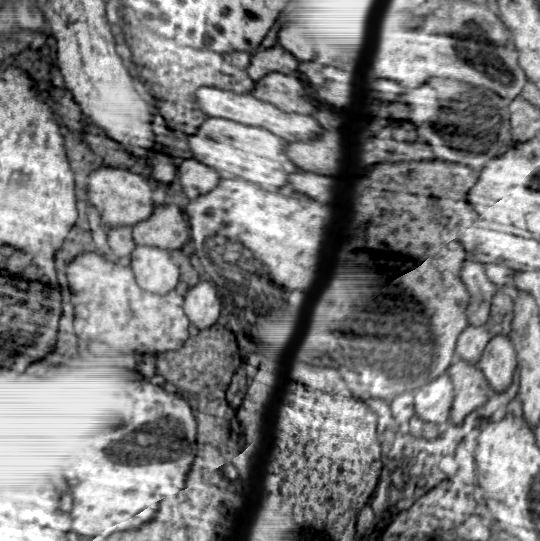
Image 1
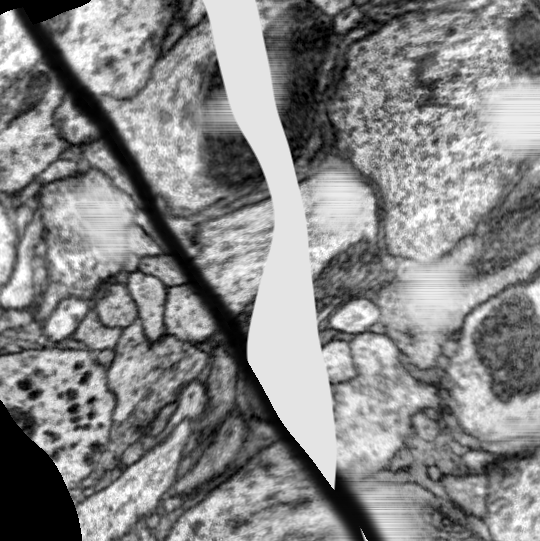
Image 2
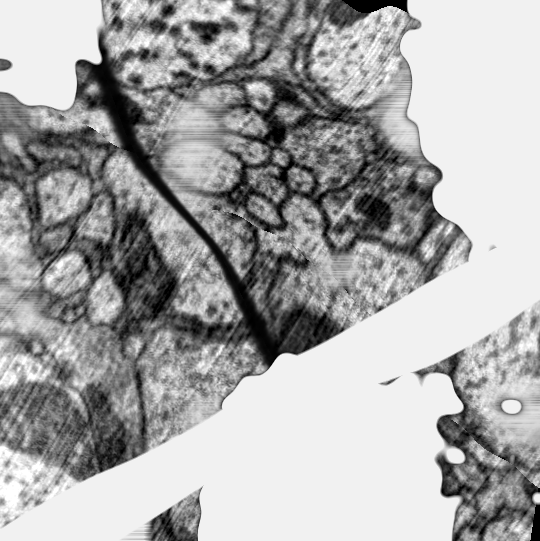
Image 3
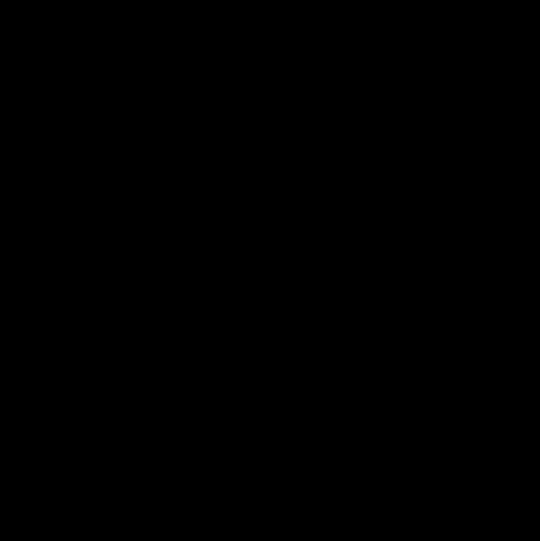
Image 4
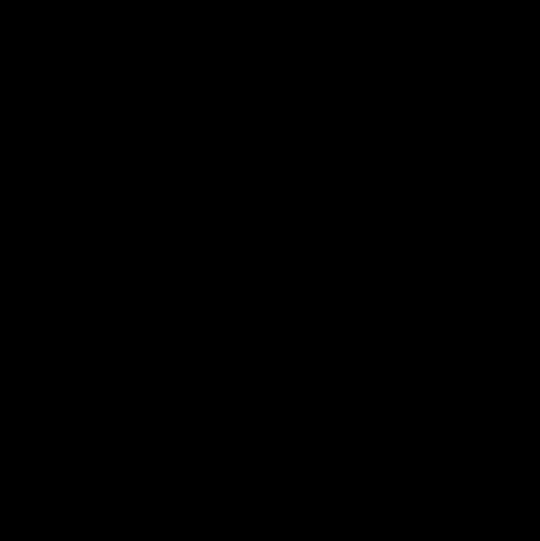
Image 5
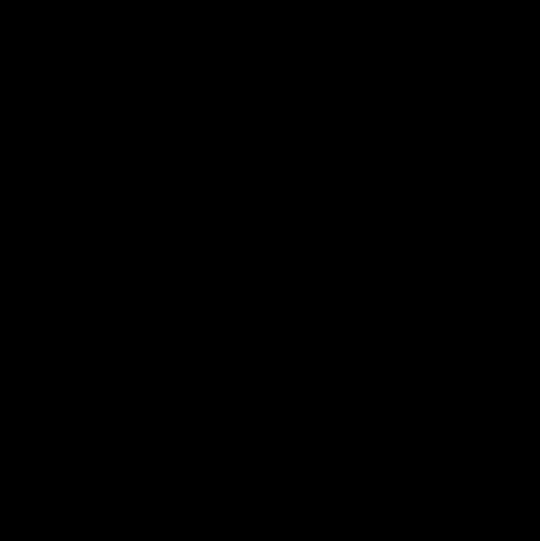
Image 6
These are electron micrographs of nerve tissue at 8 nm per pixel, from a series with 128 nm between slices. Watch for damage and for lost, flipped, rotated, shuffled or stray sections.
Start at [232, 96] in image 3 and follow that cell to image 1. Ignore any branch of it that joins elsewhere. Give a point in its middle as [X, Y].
[279, 60]

